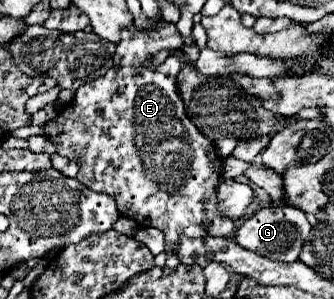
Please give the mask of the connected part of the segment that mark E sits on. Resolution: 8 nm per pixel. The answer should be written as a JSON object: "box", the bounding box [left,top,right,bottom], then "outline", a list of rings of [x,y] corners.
{"box":[45,24,235,250],"outline":[[[161,24],[153,36],[149,32],[137,32],[137,28],[129,28],[121,32],[121,44],[115,52],[115,64],[109,68],[101,78],[93,80],[91,84],[83,84],[73,102],[65,106],[65,110],[49,120],[45,124],[45,136],[57,146],[57,152],[61,156],[67,156],[69,160],[79,160],[79,182],[95,192],[105,192],[115,198],[117,210],[121,216],[127,216],[135,220],[137,224],[143,224],[141,228],[159,228],[167,242],[165,250],[173,248],[173,240],[181,232],[185,236],[233,236],[235,224],[229,216],[221,214],[217,210],[217,186],[221,182],[221,158],[217,154],[217,148],[213,142],[209,142],[197,126],[187,118],[183,100],[177,96],[175,78],[181,70],[181,62],[165,62],[155,70],[145,68],[147,58],[157,54],[163,48],[179,50],[183,48],[183,38],[177,32],[175,24]]]}

